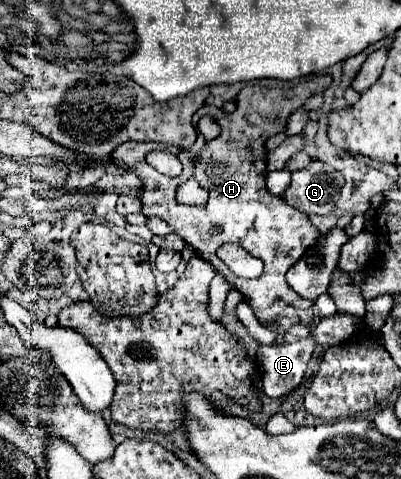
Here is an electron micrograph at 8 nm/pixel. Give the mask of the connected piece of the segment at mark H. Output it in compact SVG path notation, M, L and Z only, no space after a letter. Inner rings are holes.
M310 75L302 77L296 83L276 81L276 79L262 79L252 81L250 85L244 85L244 89L238 93L236 109L232 113L226 113L224 109L218 109L214 105L204 105L200 111L196 111L192 123L198 125L198 119L202 115L212 115L220 127L220 137L206 141L204 135L198 135L196 143L188 149L178 147L164 147L158 143L122 143L116 147L116 151L110 155L112 163L116 167L126 167L128 171L134 171L140 175L144 187L142 187L142 203L144 203L144 215L148 217L160 217L164 219L174 233L178 233L200 259L212 263L212 267L226 277L226 281L242 293L242 297L248 301L248 305L258 309L268 309L276 299L286 301L294 307L306 307L312 305L306 299L300 299L296 291L286 283L284 275L286 271L302 257L302 253L316 243L320 233L316 227L308 221L308 217L294 207L290 207L284 199L276 199L274 195L268 195L268 189L264 187L264 173L266 173L266 141L282 133L286 129L288 117L304 105L308 97L314 93L322 93L332 85L330 75ZM154 149L166 149L174 153L182 163L182 173L178 177L166 177L158 173L154 167L146 163L146 155ZM188 179L196 179L200 187L208 191L208 201L204 205L182 205L176 201L176 187ZM210 225L220 225L220 233L212 233ZM222 243L236 243L242 245L248 253L254 257L260 257L264 261L264 273L258 279L240 279L234 273L228 271L228 267L216 257L216 249Z

